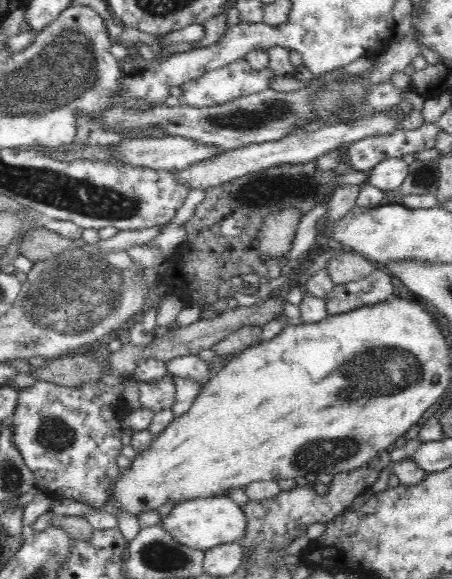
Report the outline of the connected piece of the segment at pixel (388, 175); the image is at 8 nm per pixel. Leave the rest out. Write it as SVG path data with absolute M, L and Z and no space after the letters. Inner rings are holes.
M401 158L382 160L368 172L367 184L381 188L381 191L395 190L408 176L408 165Z

